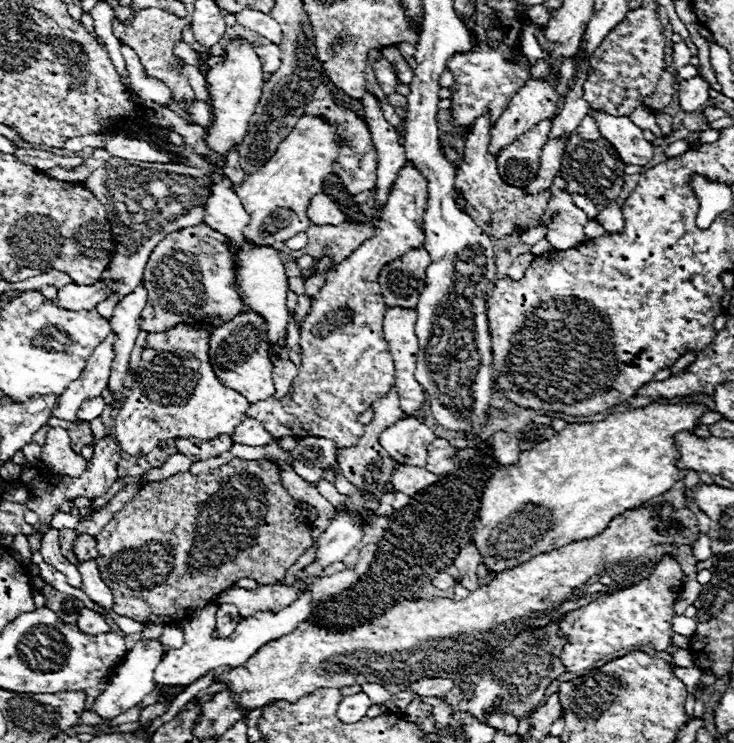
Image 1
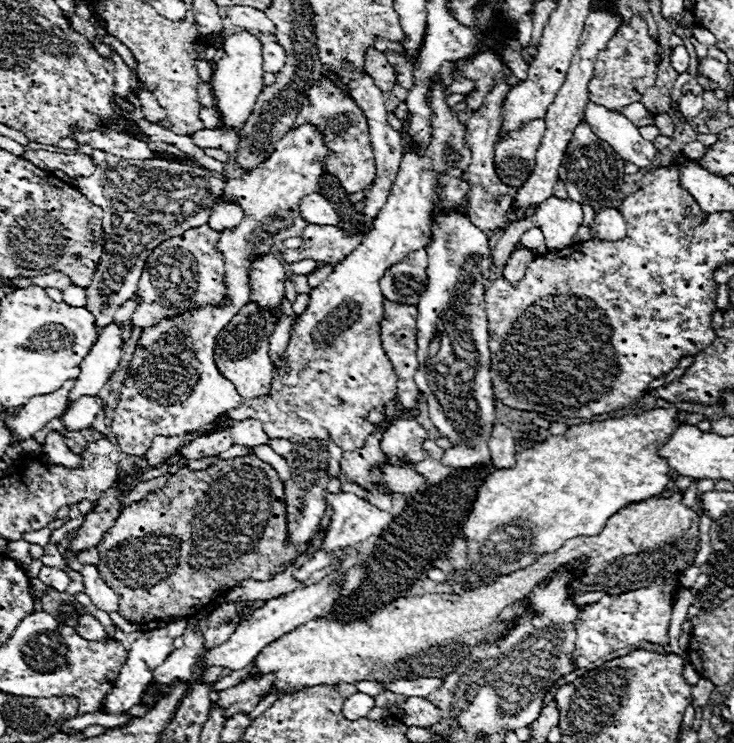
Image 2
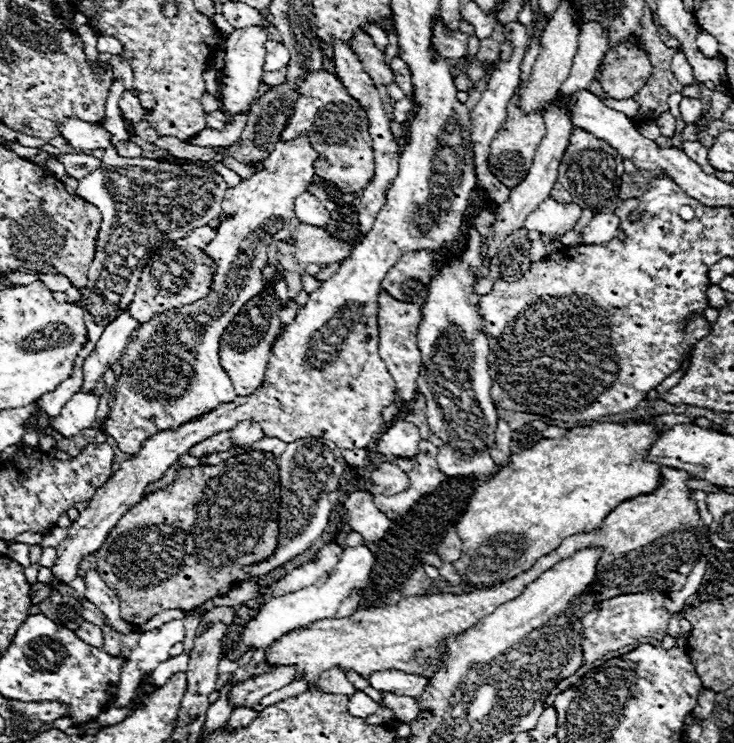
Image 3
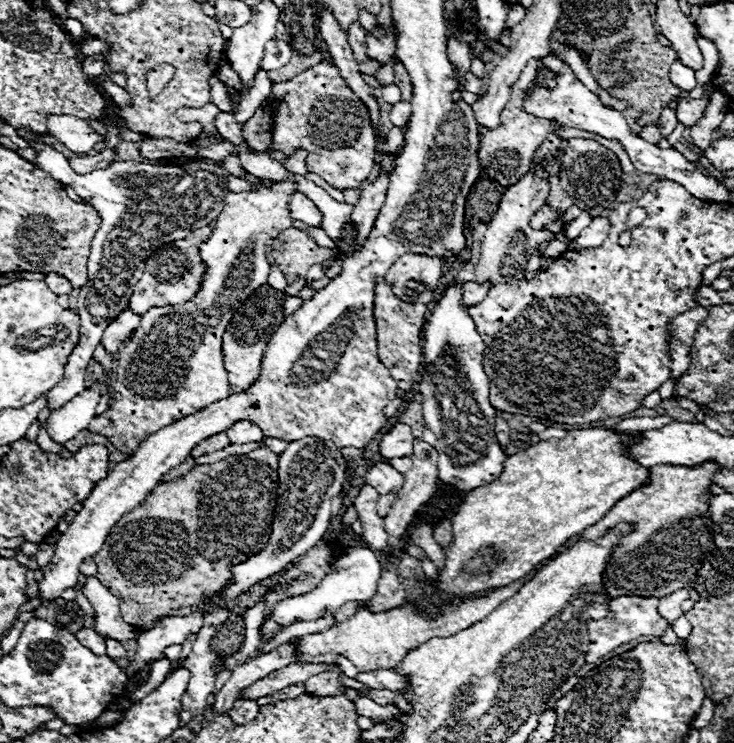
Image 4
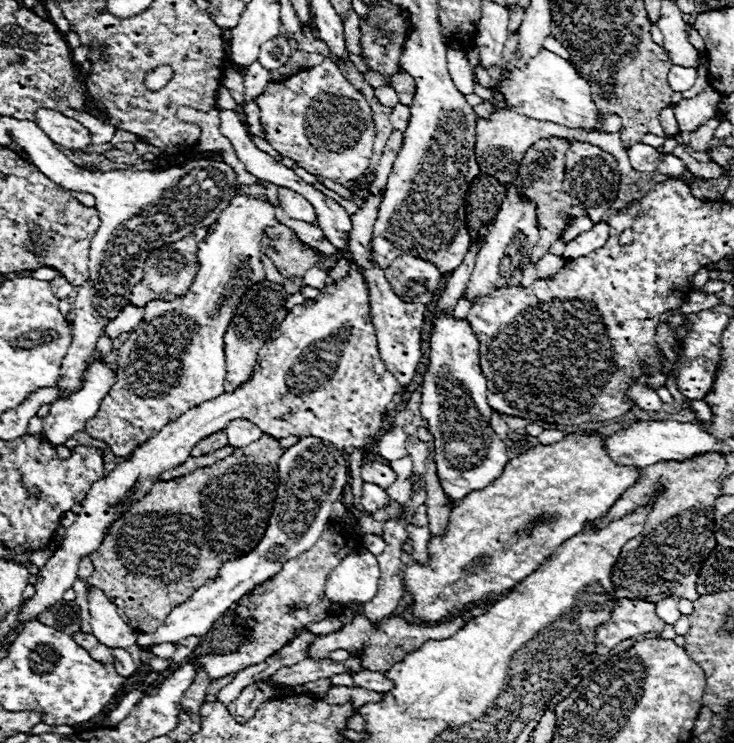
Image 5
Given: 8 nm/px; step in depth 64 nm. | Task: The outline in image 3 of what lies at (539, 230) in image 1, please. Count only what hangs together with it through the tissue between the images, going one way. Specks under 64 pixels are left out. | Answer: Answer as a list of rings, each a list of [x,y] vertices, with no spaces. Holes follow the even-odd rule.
[[[530,232],[528,238],[532,240],[532,252],[530,252],[532,264],[538,262],[538,260],[542,260],[542,258],[546,258],[546,248],[544,248],[544,244],[540,242],[540,234],[538,234],[538,232]]]

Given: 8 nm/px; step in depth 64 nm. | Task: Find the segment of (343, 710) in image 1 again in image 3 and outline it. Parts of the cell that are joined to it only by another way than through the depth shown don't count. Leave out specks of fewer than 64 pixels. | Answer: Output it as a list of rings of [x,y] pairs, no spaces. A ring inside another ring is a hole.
[[[354,692],[352,696],[350,696],[350,712],[354,714],[354,716],[370,716],[370,714],[374,714],[376,710],[378,710],[380,706],[374,702],[374,700],[370,700],[364,692]]]

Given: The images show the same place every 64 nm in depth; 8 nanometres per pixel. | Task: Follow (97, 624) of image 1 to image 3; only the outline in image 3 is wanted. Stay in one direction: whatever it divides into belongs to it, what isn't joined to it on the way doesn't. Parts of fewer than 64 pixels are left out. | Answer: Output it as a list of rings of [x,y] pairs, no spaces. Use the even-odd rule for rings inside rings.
[[[82,622],[82,626],[76,630],[76,634],[78,634],[78,638],[82,638],[82,642],[86,642],[86,644],[90,644],[94,648],[102,648],[104,646],[102,630],[92,622]]]

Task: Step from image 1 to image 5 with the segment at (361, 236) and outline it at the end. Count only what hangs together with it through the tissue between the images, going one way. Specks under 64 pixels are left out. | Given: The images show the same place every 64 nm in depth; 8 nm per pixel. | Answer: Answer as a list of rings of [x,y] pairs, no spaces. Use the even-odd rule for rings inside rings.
[[[280,224],[280,238],[272,238],[266,256],[272,260],[276,270],[284,278],[284,288],[288,294],[294,294],[302,288],[302,278],[308,268],[312,268],[322,254],[314,254],[312,250],[304,250],[296,240],[294,232]]]

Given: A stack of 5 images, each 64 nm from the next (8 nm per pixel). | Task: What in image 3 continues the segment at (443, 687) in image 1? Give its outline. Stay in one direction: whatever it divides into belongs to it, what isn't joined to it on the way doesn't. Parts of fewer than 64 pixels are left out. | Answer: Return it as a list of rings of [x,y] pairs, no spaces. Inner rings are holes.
[[[382,670],[382,672],[374,672],[366,678],[370,682],[372,688],[380,690],[380,692],[394,692],[394,694],[406,694],[406,696],[418,696],[424,686],[428,684],[426,678],[422,676],[414,676],[414,674],[406,674],[400,670]]]

